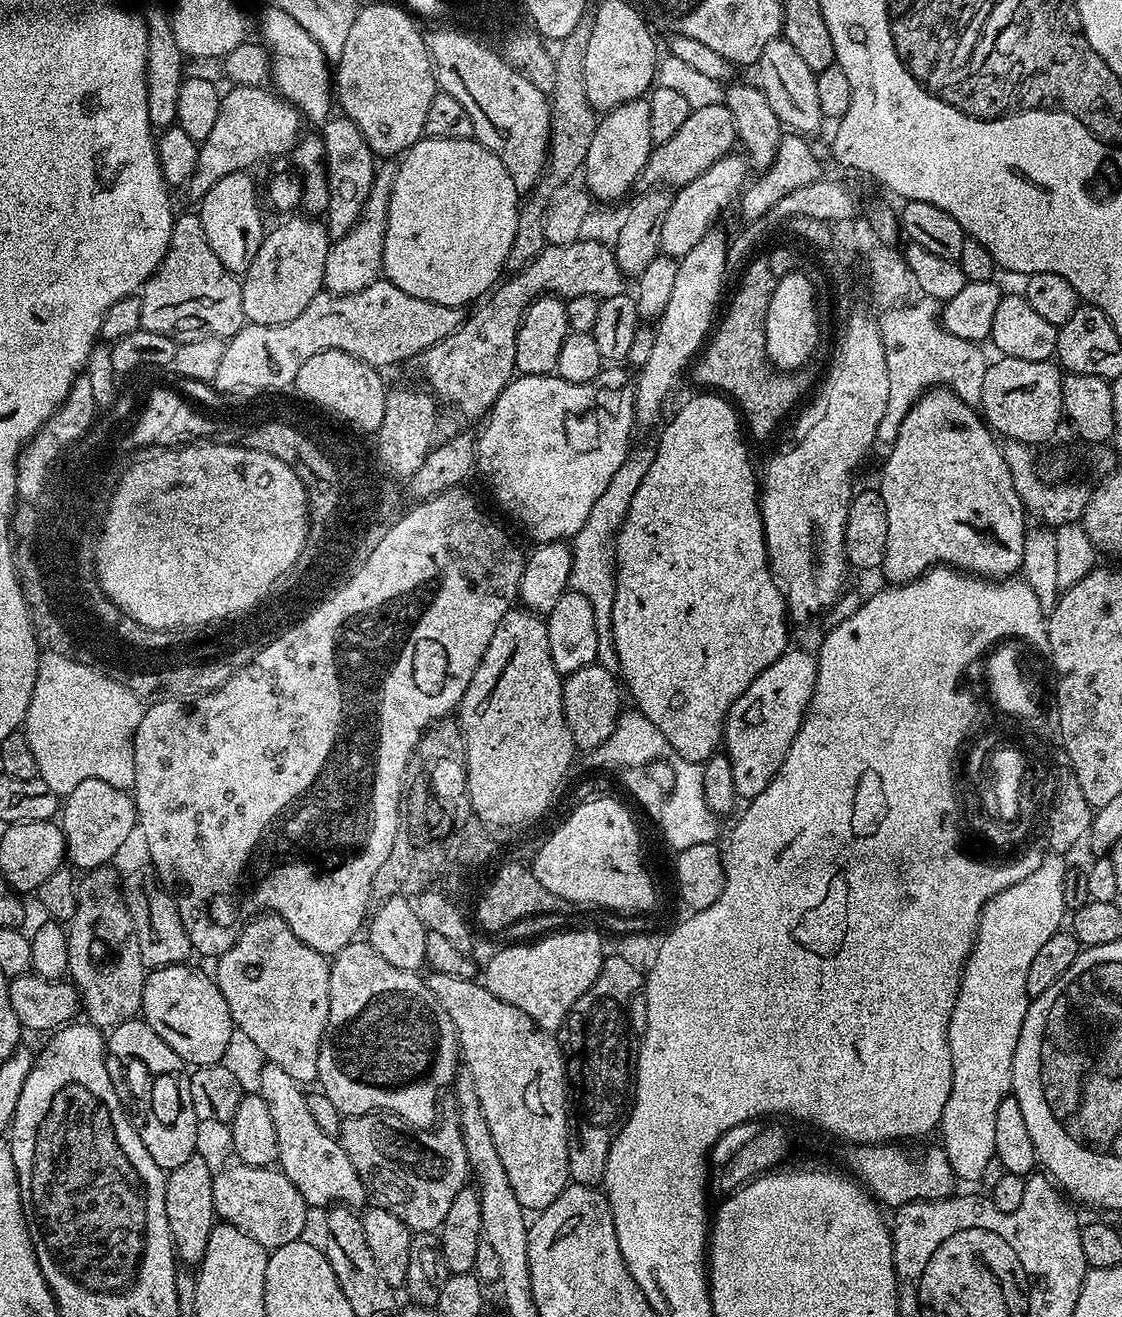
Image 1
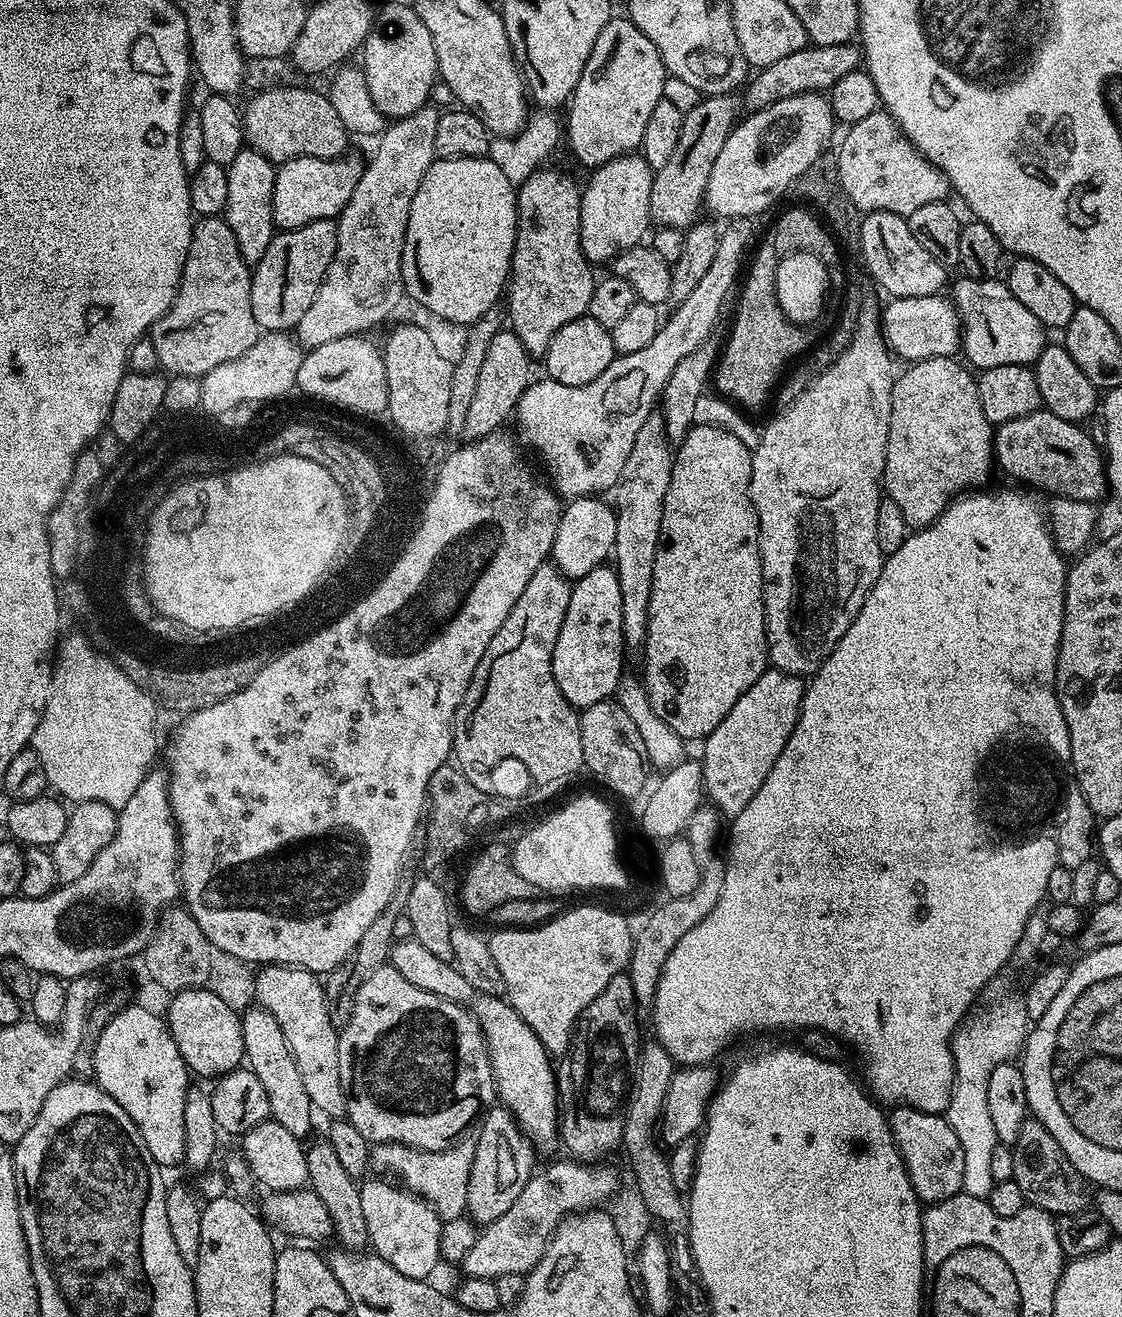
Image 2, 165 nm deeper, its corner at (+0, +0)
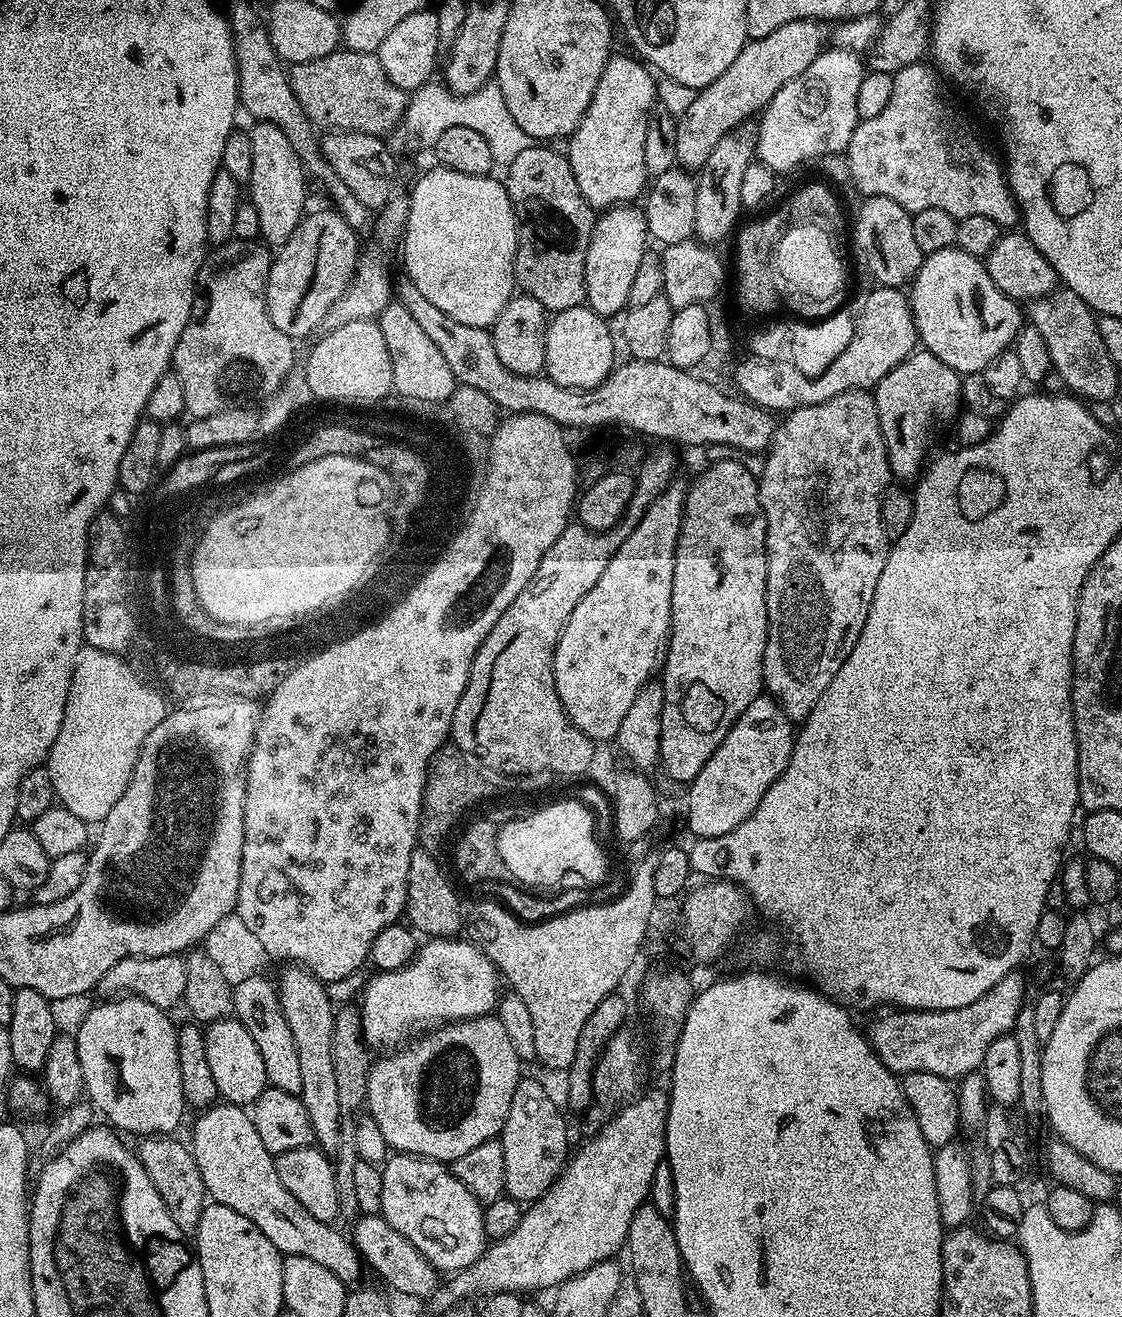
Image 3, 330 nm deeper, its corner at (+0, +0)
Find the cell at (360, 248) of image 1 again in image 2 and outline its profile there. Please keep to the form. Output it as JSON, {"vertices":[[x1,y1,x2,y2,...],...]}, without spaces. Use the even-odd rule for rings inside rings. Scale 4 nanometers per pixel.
{"vertices":[[427,104,413,115,399,117,381,133,378,146,354,188,348,204,337,217,336,250,334,258,324,275,322,286,311,303,310,310,302,316,296,327,297,341,306,348,325,345,336,338,359,335,366,330,386,322,395,303,405,293,401,278,401,256,404,253,406,226,414,194,425,177,426,170,435,163,435,131,440,117,439,109]]}

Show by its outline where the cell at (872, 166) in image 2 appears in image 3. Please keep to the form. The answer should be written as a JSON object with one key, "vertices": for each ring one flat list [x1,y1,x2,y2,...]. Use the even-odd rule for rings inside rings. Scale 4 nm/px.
{"vertices":[[928,62,911,64,902,70,892,73,892,81,894,82,894,91,890,94,890,102,886,106,886,110,882,110,875,118,866,118,860,121,846,149,852,182,855,184,859,195,864,198,869,196,890,198,890,202,898,202,898,206,902,206,913,214,921,212,922,210,946,210,946,214,950,214,956,221,962,218,974,218,974,214,978,214,982,218,994,218,994,222,999,224,1001,229,1015,229,1018,224,1018,209,1016,207,1016,200,1012,196,1012,191,1008,189,1008,178,1005,169,1002,167,997,153,995,156,995,154,976,137,975,130,956,113,955,106,948,101,948,96,944,93,946,84,939,71]]}

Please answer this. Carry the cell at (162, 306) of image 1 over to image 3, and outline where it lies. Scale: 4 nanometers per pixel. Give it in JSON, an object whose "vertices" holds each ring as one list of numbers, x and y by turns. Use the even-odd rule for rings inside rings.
{"vertices":[[231,239,227,244,213,247,207,253,200,268,196,301,192,307,192,316,186,322,186,330,178,338,178,346,172,351,171,367,181,380,185,392,184,411,189,417,205,420,221,411,223,396,236,396,239,392,248,392,255,384,269,380,272,386,279,385,294,371,292,363,296,352,292,349,293,337,282,334,266,310,264,291,270,274,273,253,269,245,256,240]]}

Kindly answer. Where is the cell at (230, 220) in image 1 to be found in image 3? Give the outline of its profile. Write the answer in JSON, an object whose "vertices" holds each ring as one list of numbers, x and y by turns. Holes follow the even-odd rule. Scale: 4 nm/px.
{"vertices":[[256,122,248,132,250,138,250,178,246,182,246,192,250,195,250,203,258,210,260,226,259,239,263,243,279,250,294,234,296,227,306,215,304,203,308,200,308,184,304,165,300,163,294,146,278,130,278,126]]}

